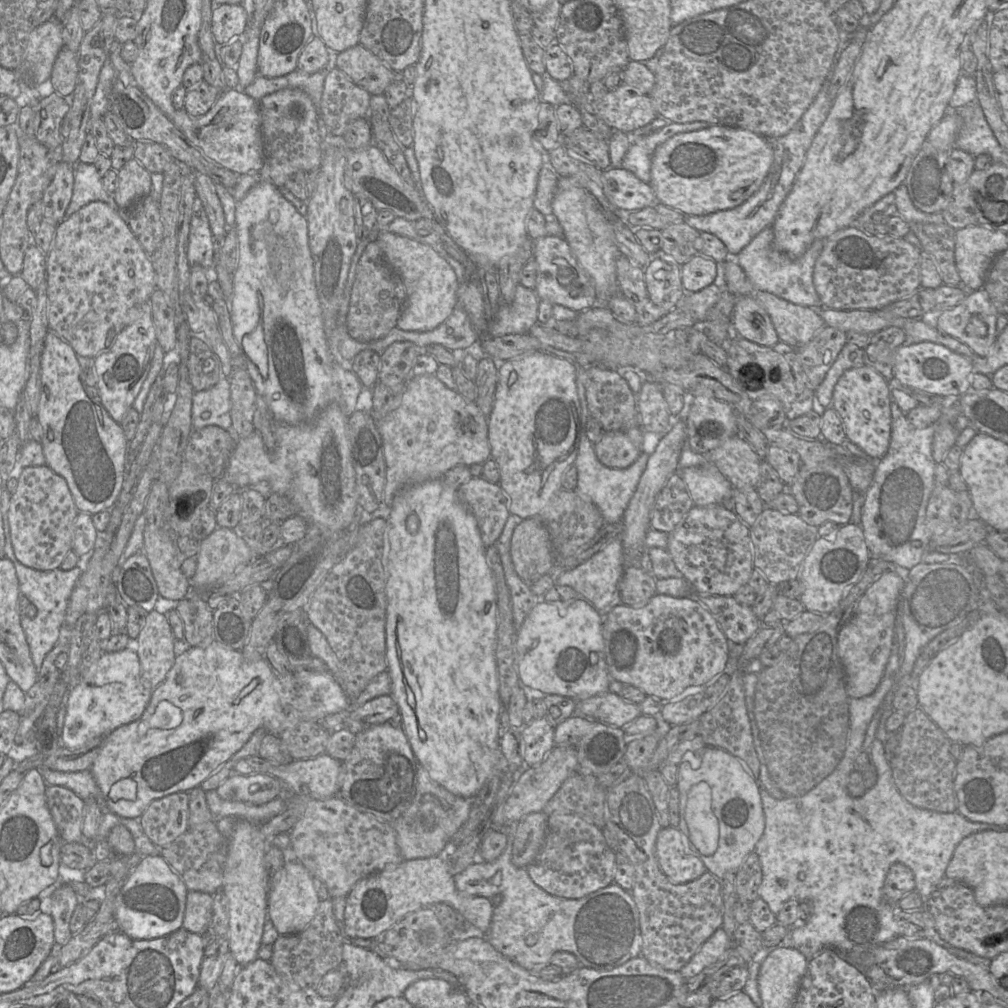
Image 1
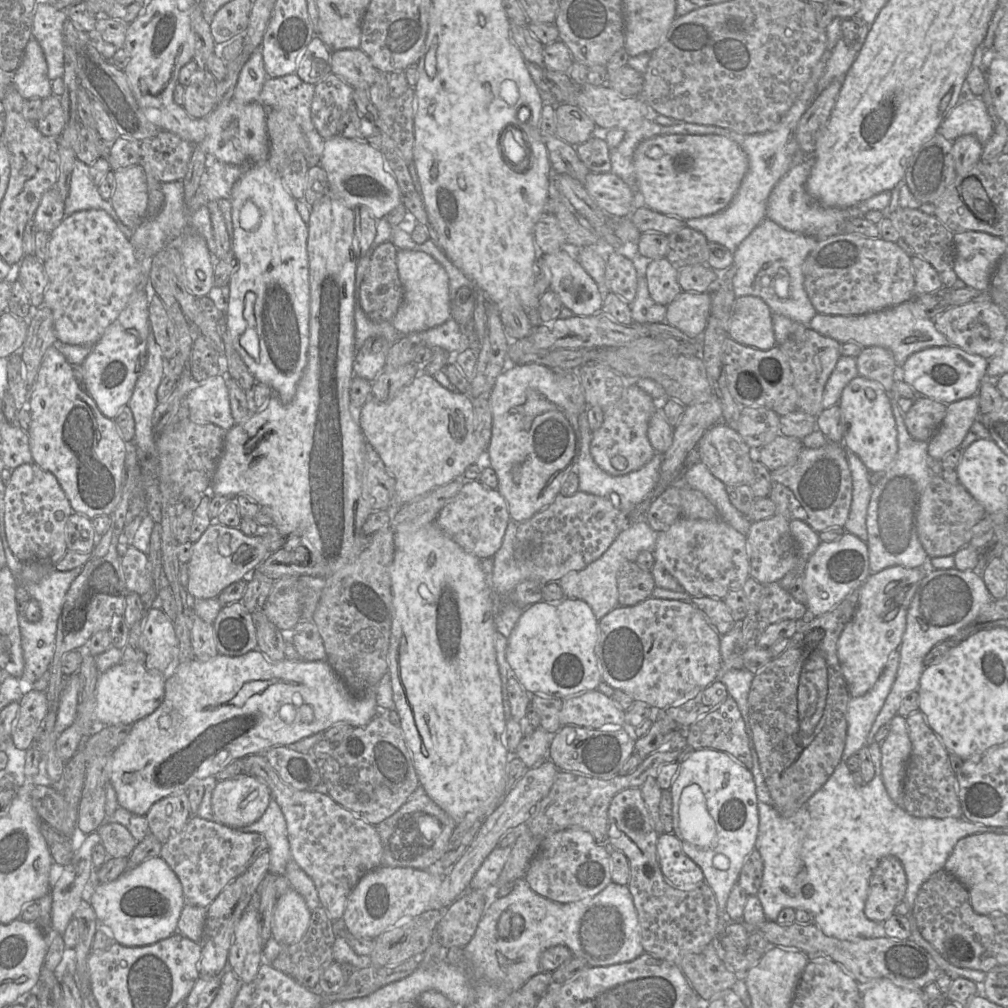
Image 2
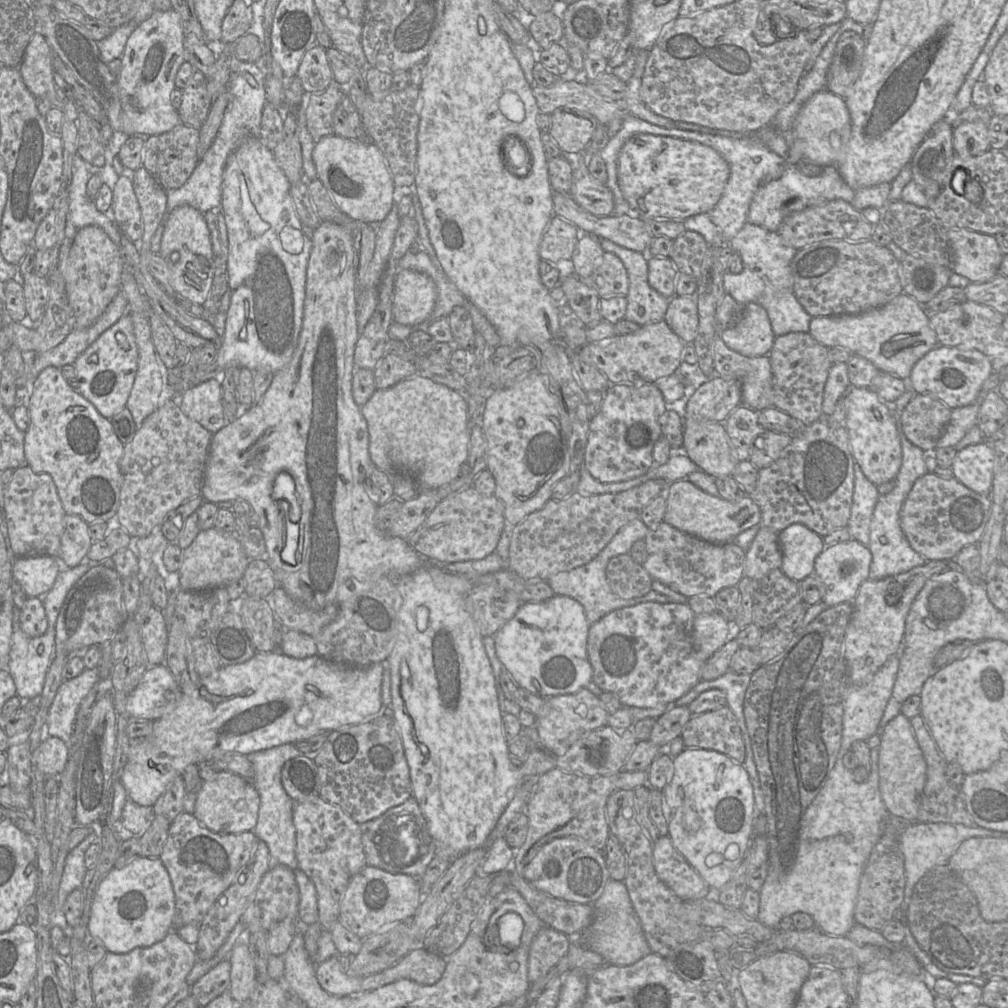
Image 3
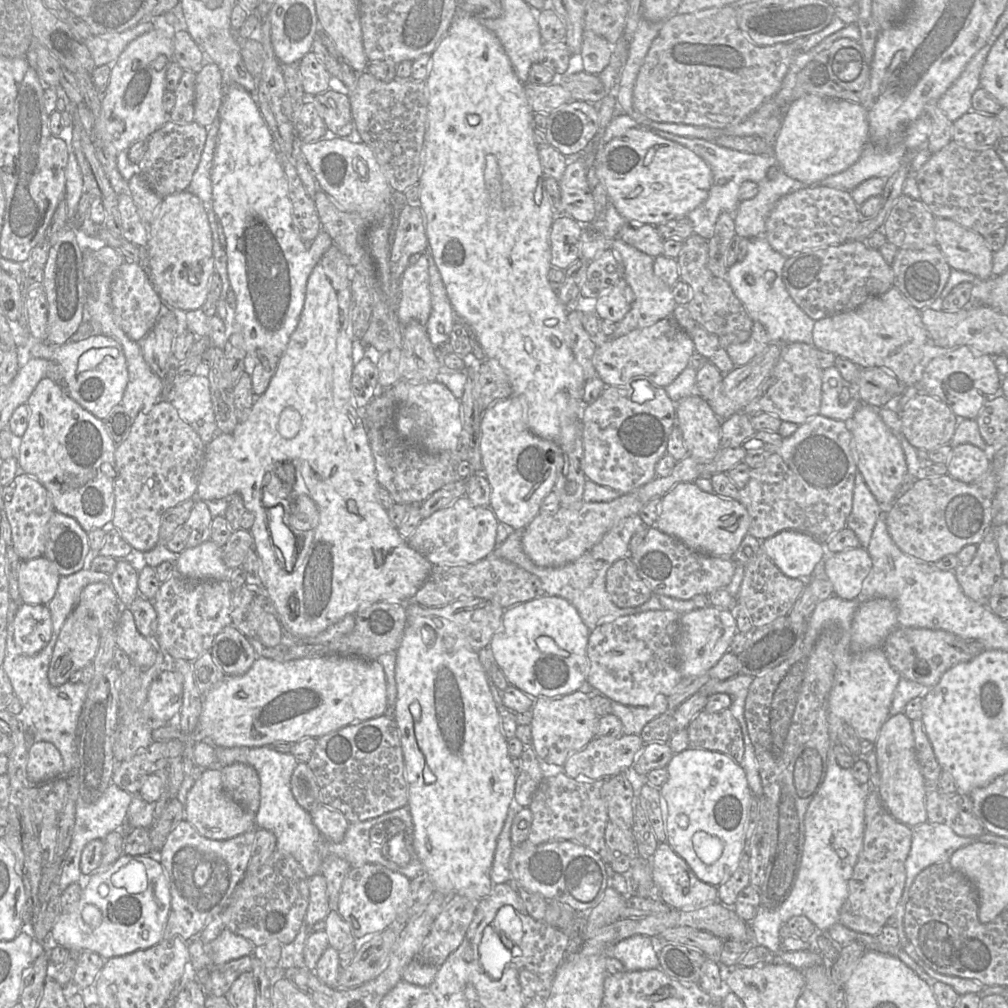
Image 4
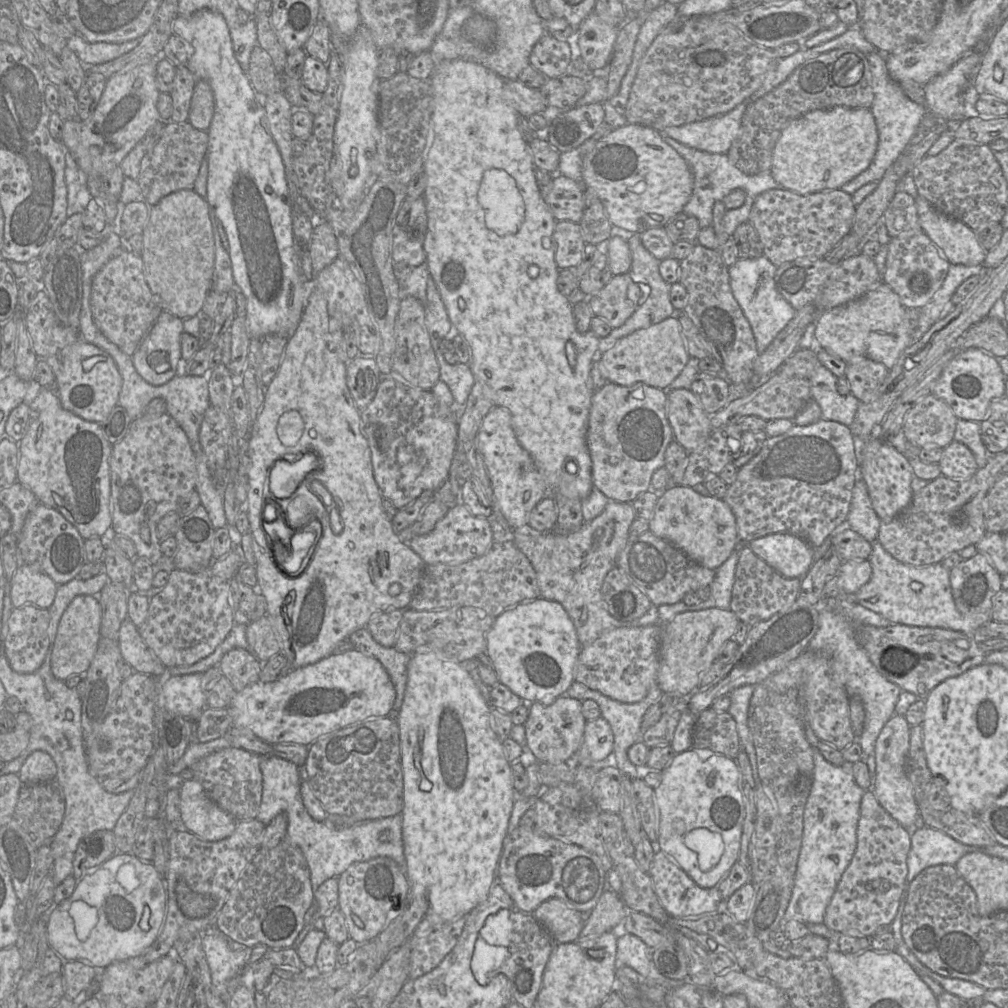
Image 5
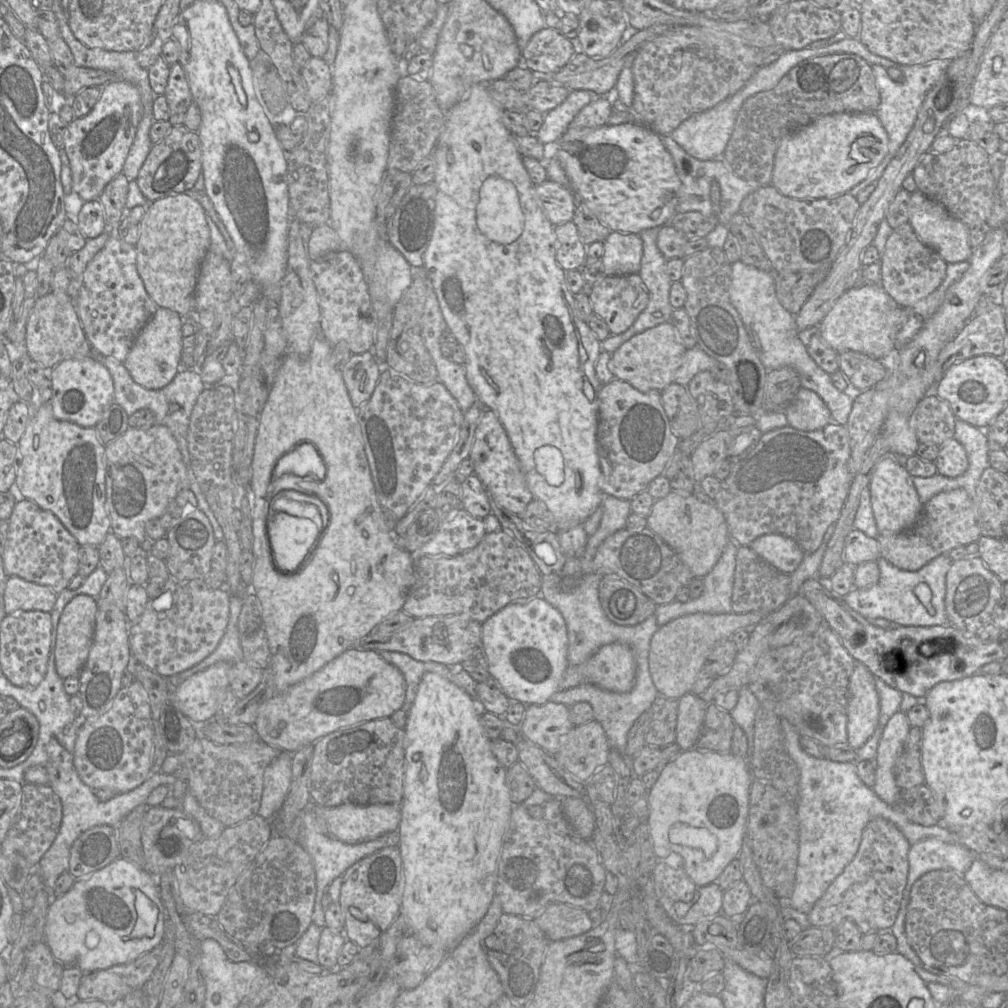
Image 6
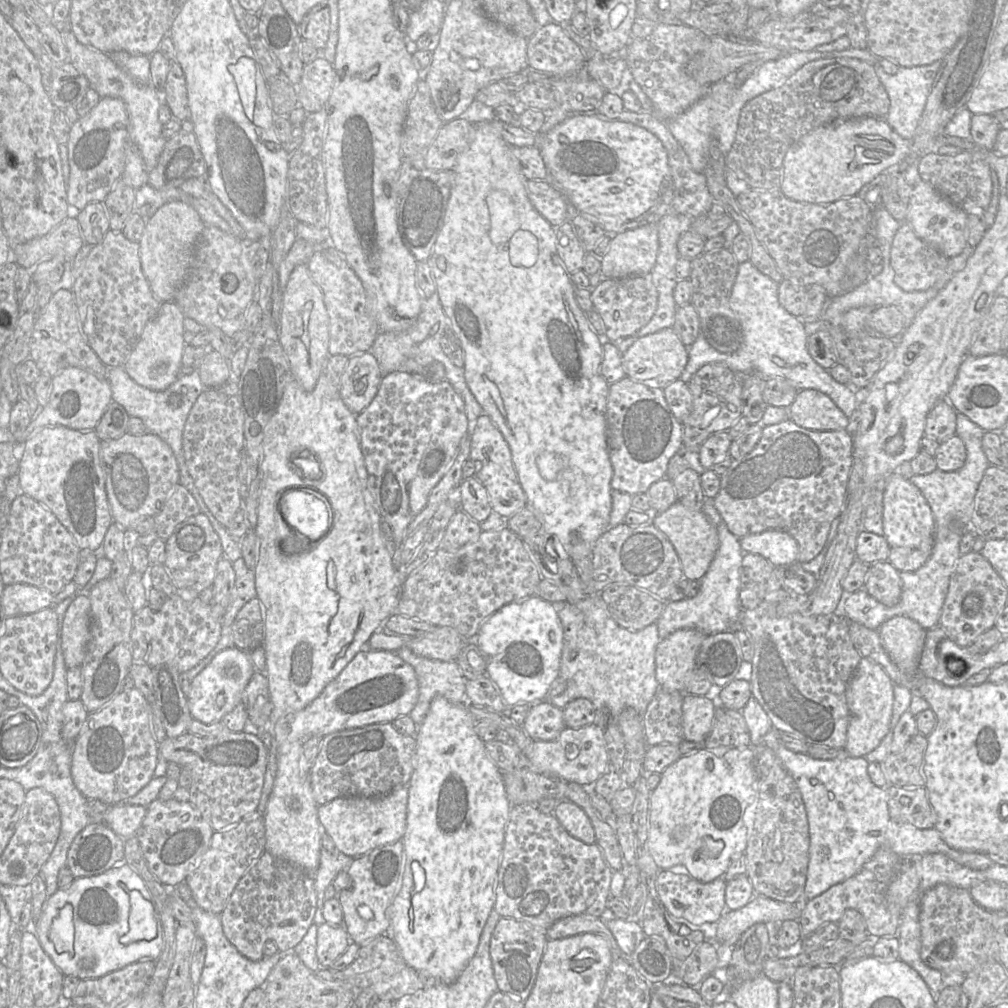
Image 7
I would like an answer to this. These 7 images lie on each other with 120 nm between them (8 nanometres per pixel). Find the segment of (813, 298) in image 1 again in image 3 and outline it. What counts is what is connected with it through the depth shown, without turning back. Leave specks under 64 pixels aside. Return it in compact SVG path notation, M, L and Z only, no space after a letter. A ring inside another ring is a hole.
M747 222L729 245L738 253L743 261L743 271L733 274L729 271L723 274L724 290L738 303L745 306L749 302L761 305L768 313L774 335L781 336L790 332L809 332L812 316L799 303L794 293L794 279L791 262L798 250L784 243L778 232L771 232L765 228Z

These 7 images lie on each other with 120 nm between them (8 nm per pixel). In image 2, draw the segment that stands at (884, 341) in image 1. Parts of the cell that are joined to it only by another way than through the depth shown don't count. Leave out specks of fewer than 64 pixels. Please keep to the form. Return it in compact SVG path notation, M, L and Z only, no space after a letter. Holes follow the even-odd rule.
M881 346L862 348L856 363L859 376L879 382L885 391L892 389L896 363L889 349Z

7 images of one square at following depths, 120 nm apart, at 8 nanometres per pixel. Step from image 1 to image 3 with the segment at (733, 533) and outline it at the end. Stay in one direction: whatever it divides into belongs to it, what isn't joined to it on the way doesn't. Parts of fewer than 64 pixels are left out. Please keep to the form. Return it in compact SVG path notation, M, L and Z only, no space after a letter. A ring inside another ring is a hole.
M664 521L649 529L644 540L647 557L642 566L653 580L659 580L687 598L714 597L722 589L736 586L744 576L745 551L734 541L713 544Z

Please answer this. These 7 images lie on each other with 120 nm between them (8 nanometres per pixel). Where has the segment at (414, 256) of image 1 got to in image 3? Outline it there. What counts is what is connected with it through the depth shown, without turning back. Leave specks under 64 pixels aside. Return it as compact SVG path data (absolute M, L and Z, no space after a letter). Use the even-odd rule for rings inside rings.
M399 270L394 283L392 321L416 326L424 323L435 307L437 290L434 281L424 273Z

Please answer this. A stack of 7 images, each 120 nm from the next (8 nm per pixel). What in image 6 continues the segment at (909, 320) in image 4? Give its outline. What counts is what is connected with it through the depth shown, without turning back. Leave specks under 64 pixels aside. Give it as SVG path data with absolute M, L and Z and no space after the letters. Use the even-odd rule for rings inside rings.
M863 283L848 289L818 325L819 334L838 354L852 350L875 359L895 348L898 329L893 326L893 309L898 307L879 283Z

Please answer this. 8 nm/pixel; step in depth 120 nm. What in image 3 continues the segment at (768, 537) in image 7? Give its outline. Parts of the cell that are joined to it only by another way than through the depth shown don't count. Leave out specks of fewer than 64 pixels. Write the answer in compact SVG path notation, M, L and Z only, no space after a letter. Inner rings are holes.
M791 524L778 534L782 572L797 582L814 573L816 557L823 551L823 537L803 524Z

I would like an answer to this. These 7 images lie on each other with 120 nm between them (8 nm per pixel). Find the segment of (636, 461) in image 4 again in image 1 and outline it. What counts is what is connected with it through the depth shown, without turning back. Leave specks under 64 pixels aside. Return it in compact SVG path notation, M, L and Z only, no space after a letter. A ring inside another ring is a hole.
M605 431L602 438L594 444L598 460L609 468L624 469L633 464L640 456L640 449L633 444L626 431Z

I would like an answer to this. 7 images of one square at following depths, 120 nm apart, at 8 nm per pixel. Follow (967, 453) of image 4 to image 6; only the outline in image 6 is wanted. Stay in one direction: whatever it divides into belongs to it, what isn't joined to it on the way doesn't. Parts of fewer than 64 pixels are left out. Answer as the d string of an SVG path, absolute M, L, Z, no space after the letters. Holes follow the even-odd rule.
M954 437L945 441L939 447L938 456L934 462L937 473L946 477L960 476L969 467L966 449Z

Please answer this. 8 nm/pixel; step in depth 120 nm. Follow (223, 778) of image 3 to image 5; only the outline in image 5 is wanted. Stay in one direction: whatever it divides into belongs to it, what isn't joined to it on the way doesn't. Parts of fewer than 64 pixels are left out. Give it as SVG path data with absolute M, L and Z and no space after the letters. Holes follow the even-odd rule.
M191 779L180 788L180 822L198 838L216 842L229 837L239 821L208 797L200 782Z

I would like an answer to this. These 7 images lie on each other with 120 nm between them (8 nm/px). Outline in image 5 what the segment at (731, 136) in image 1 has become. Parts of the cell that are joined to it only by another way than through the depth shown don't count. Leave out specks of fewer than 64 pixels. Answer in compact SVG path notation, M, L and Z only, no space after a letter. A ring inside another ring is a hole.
M627 123L622 127L613 129L609 134L601 138L595 147L583 157L582 176L587 188L592 189L602 202L611 224L634 234L640 234L649 228L665 227L673 217L682 212L683 207L689 201L693 191L693 175L683 157L661 138L661 132L651 127L638 124Z

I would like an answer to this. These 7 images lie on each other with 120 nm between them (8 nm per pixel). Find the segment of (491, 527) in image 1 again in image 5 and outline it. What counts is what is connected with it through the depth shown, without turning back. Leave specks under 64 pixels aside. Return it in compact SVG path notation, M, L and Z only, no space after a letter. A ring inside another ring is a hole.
M459 502L448 509L431 532L413 536L410 541L410 548L421 557L426 565L436 563L460 564L484 555L493 542L488 518L471 514L469 509Z

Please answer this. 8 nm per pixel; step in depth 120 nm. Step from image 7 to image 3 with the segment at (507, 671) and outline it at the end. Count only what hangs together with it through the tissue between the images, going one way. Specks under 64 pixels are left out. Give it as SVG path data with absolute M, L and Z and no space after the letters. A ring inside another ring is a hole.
M554 595L543 602L523 603L513 618L494 635L496 655L519 688L544 699L576 693L586 688L593 677L587 653L589 628L583 606L571 597Z

